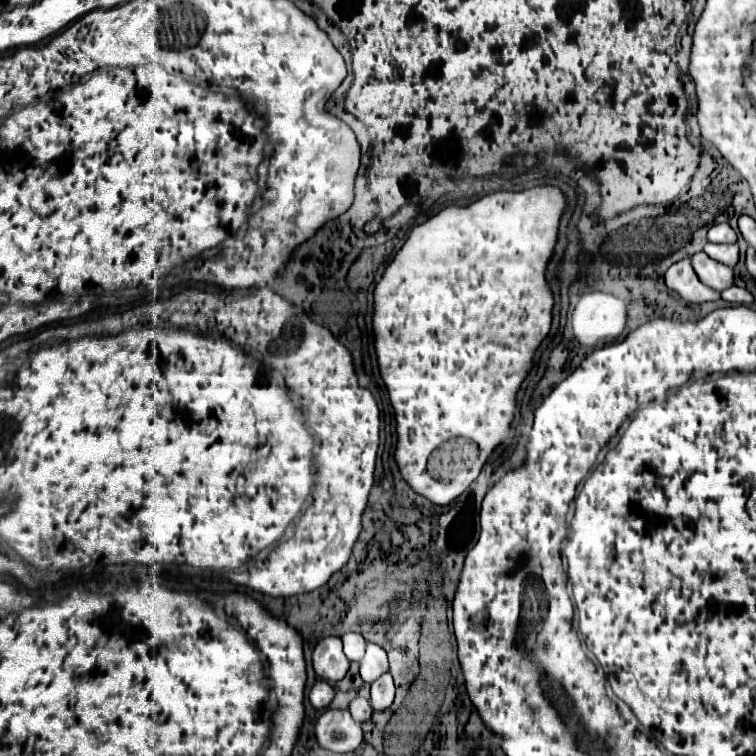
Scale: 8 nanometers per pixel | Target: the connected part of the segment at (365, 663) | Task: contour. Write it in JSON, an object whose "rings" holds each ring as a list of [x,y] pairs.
{"rings":[[[367,643],[365,657],[361,659],[361,677],[363,677],[363,681],[373,683],[387,671],[389,671],[389,663],[387,663],[385,649],[375,645],[375,643]]]}

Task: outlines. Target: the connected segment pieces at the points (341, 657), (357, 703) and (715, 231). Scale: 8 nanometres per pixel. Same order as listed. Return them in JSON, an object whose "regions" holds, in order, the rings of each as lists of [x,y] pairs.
{"regions":[[[[325,637],[313,651],[313,669],[325,681],[341,681],[349,671],[349,659],[343,653],[339,637]]],[[[363,697],[353,699],[351,705],[349,705],[349,711],[351,711],[351,715],[353,715],[353,719],[355,719],[357,723],[365,723],[365,721],[369,721],[369,719],[371,719],[371,713],[373,713],[369,701],[363,699]]],[[[719,223],[709,229],[711,243],[737,243],[737,235],[729,223]]]]}

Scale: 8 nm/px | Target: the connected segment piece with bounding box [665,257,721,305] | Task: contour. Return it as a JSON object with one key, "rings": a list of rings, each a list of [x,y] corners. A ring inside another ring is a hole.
{"rings":[[[681,259],[673,263],[665,273],[665,283],[671,291],[675,291],[683,301],[687,303],[705,303],[705,301],[717,301],[721,295],[707,285],[699,281],[691,267],[691,259]]]}

